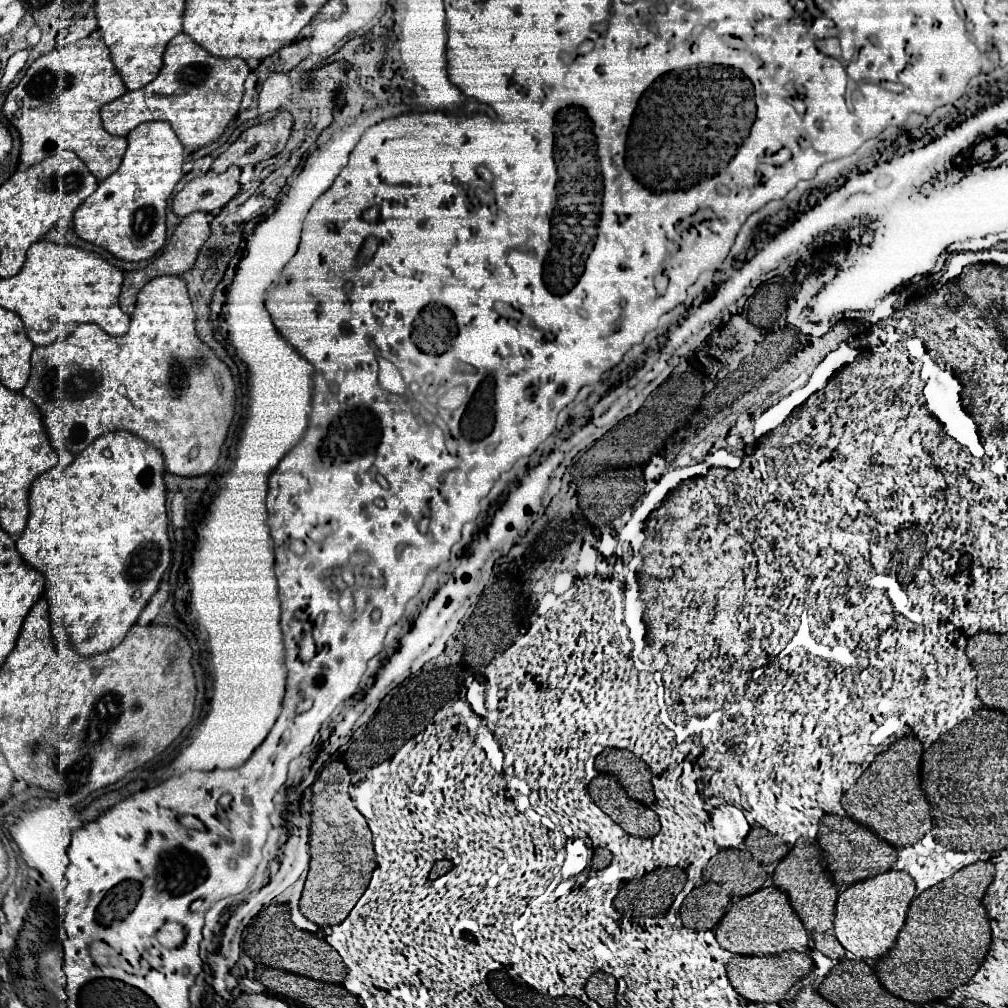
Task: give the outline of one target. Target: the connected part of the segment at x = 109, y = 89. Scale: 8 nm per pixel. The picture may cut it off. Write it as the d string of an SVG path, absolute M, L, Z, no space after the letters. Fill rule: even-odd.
M84 38L80 42L74 42L64 48L56 48L50 54L40 56L24 74L24 78L18 82L16 88L10 90L10 94L4 100L2 114L16 126L20 132L20 162L24 166L34 166L36 162L42 162L44 158L56 154L58 150L72 150L96 176L96 180L104 180L110 174L114 174L122 162L122 156L126 152L126 138L116 138L108 134L102 128L100 120L100 108L116 98L126 94L126 86L116 72L110 52L102 40Z

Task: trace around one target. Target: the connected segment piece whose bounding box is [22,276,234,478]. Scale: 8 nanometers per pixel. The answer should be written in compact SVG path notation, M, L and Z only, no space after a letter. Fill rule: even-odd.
M180 276L154 278L140 290L130 330L122 338L108 336L96 324L82 324L58 342L46 348L34 348L32 374L22 394L38 406L44 426L48 416L56 416L64 436L62 446L74 456L98 436L126 430L156 446L164 458L166 472L182 478L210 472L220 456L220 446L234 414L232 374L206 344L200 344L194 328L194 310Z

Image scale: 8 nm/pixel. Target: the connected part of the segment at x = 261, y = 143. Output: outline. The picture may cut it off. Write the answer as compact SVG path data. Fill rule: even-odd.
M280 112L272 120L244 130L242 136L212 162L212 170L222 174L230 166L244 168L280 154L288 142L292 124L292 116L288 112Z

